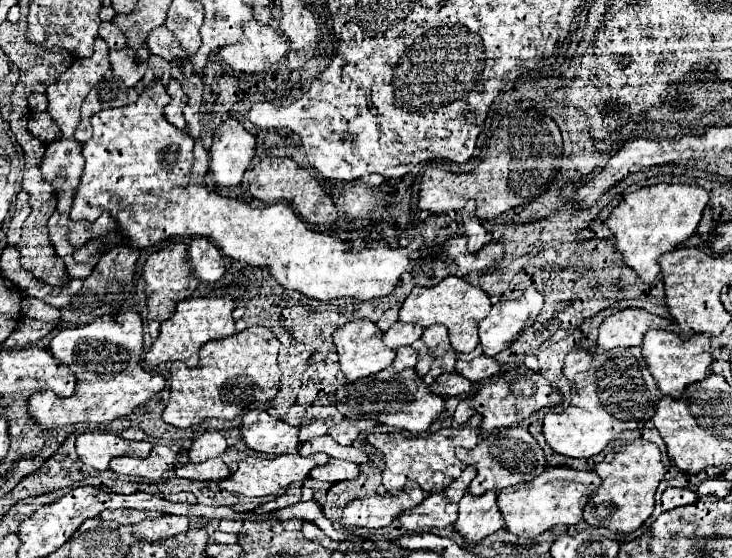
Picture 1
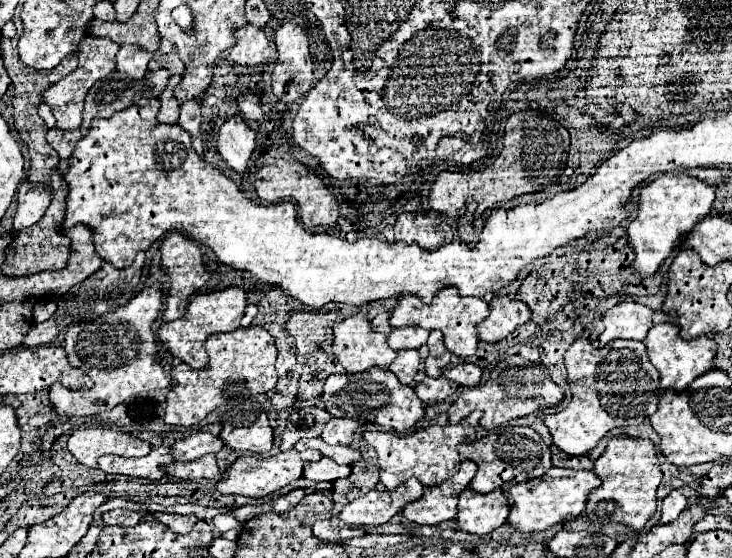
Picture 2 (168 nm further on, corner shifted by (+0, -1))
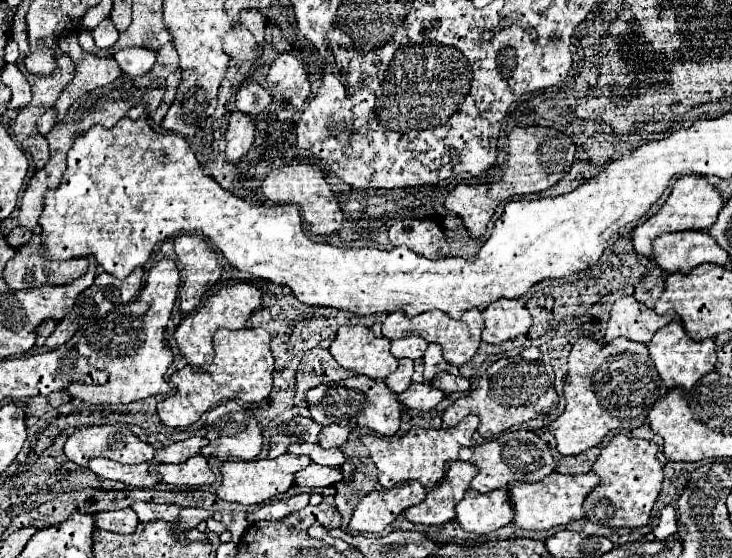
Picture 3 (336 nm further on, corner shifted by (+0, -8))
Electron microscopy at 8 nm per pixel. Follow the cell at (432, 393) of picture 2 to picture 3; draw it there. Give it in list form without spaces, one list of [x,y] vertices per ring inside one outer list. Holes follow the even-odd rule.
[[[411,383],[407,391],[399,395],[399,401],[409,409],[429,411],[445,399],[445,393],[435,389],[431,383]]]

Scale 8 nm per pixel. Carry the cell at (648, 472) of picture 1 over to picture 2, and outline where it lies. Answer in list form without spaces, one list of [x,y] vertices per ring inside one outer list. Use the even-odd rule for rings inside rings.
[[[611,438],[605,452],[595,460],[595,474],[601,478],[601,486],[591,490],[587,498],[587,516],[599,524],[625,524],[635,530],[655,514],[657,488],[661,484],[661,468],[655,452],[655,444],[643,438]]]

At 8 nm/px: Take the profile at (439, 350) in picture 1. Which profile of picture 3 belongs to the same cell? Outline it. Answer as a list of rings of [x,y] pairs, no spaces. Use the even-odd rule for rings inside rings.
[[[429,343],[425,355],[423,355],[423,361],[425,361],[425,381],[431,381],[437,373],[441,371],[447,371],[447,361],[443,359],[441,355],[441,347],[437,343]]]

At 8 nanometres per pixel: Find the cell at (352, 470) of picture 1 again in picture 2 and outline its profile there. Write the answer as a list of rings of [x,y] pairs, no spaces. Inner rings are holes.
[[[321,458],[319,462],[307,462],[303,476],[313,482],[333,482],[337,478],[347,478],[351,474],[351,466],[341,466],[329,458]]]

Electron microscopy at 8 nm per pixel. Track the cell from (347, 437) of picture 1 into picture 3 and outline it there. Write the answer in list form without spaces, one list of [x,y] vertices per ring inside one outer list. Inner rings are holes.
[[[329,425],[323,427],[319,433],[319,445],[323,449],[333,449],[333,447],[341,447],[347,437],[351,433],[351,427],[339,427],[339,425]]]

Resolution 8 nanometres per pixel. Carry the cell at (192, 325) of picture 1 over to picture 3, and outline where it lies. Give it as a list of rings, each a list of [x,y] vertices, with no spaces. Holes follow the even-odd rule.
[[[247,283],[223,287],[217,295],[207,297],[203,307],[191,315],[185,315],[183,321],[177,325],[173,337],[179,345],[181,355],[187,359],[187,365],[191,367],[207,367],[213,361],[213,343],[211,337],[217,329],[245,329],[245,321],[251,317],[251,313],[261,305],[261,293]]]

